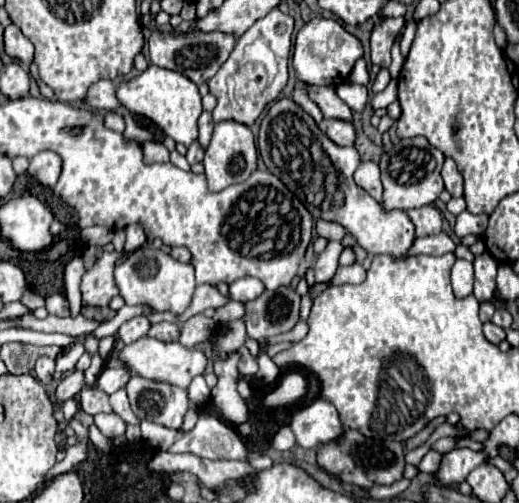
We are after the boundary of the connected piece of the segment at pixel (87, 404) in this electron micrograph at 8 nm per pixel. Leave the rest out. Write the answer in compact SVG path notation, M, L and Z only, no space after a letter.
M88 388L82 392L82 410L92 416L98 412L113 413L108 402L108 394L100 388Z

